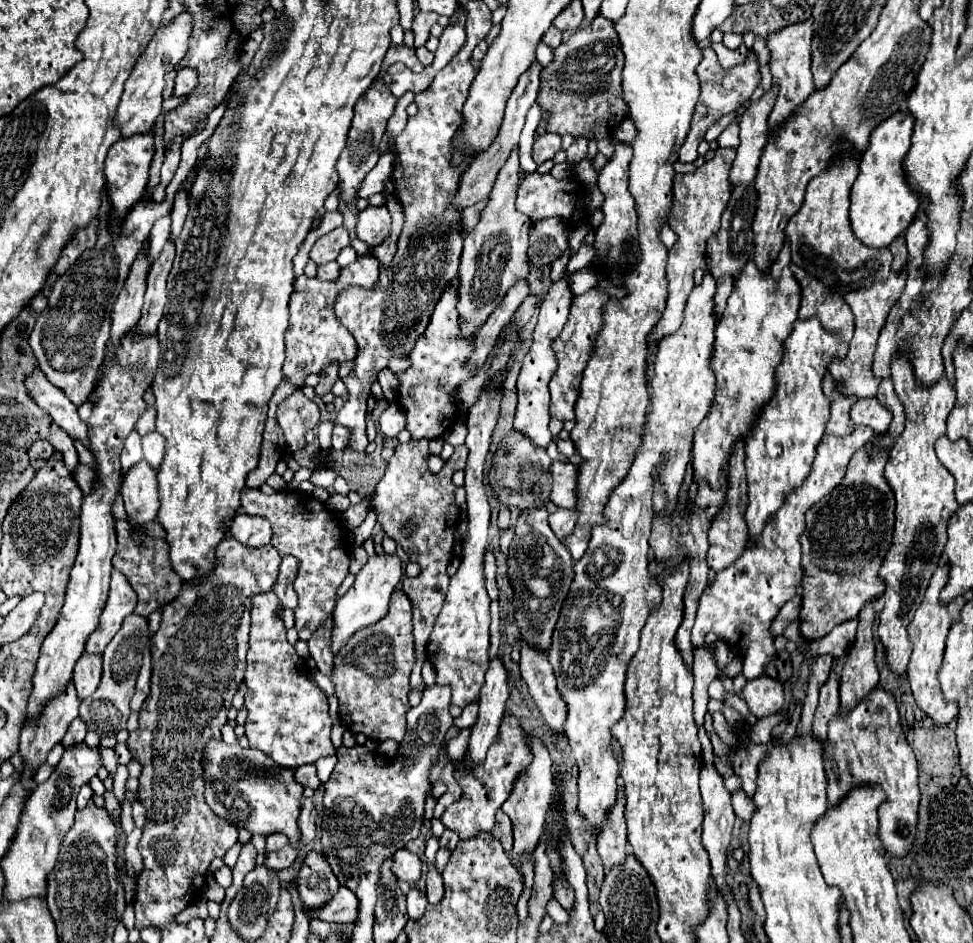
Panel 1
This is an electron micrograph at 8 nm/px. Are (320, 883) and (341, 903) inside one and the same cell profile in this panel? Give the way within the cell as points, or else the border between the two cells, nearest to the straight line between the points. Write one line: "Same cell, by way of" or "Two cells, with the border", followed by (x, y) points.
Two cells, with the border (302, 906), (316, 909), (321, 905), (325, 905), (327, 901), (330, 901), (335, 896), (340, 886)

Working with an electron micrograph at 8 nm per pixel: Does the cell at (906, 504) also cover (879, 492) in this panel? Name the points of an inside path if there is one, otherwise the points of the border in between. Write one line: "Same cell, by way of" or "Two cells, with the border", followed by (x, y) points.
Two cells, with the border (884, 581), (879, 577), (879, 571), (885, 555), (891, 546), (896, 521), (895, 494), (884, 474), (890, 457), (891, 447)

